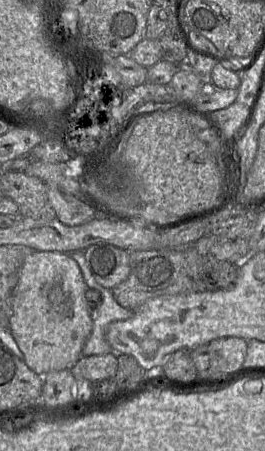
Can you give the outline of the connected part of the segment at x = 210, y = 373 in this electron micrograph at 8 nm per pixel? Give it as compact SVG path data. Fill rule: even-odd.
M237 337L215 339L192 349L190 355L199 381L224 381L243 371L247 349L247 341Z

